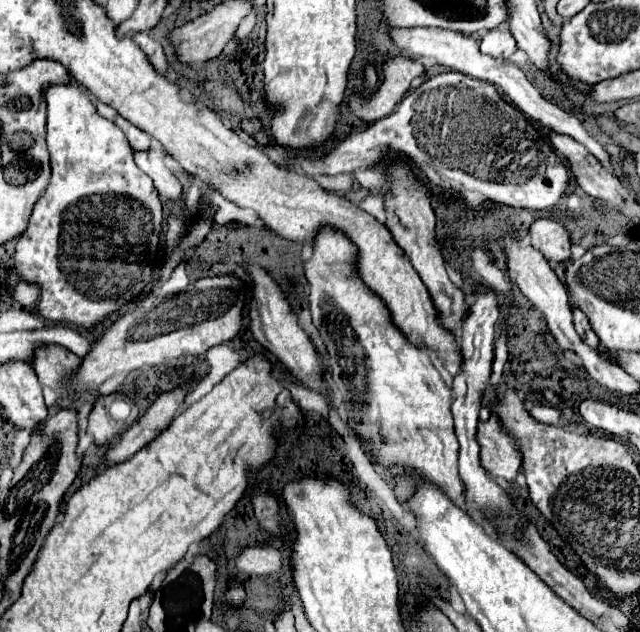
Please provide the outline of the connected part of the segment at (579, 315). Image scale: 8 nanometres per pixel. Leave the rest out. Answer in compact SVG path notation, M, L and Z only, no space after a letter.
M574 307L572 311L574 311L574 327L576 327L578 335L580 335L584 341L588 341L588 345L596 347L596 345L598 345L598 337L596 337L596 333L594 333L592 327L590 327L588 317L580 311L580 307Z

